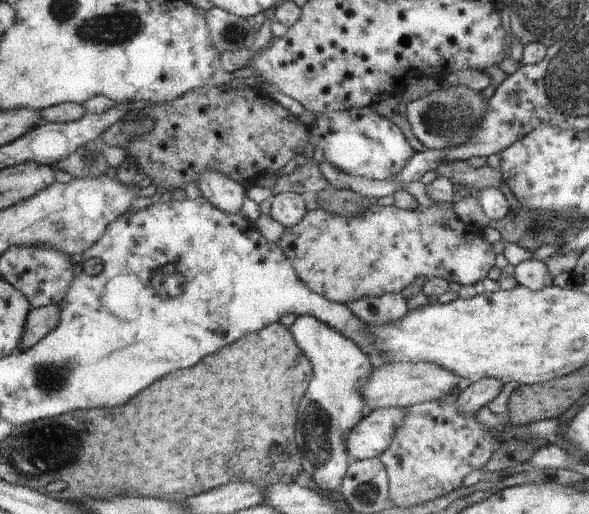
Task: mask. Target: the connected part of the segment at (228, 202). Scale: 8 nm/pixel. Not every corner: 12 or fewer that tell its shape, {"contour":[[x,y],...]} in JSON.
{"contour":[[203,171],[196,184],[209,204],[239,213],[243,185],[217,171]]}

